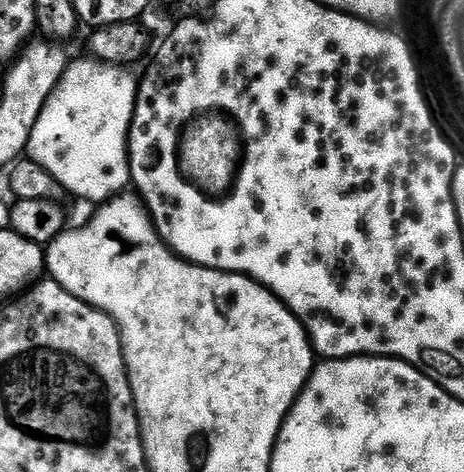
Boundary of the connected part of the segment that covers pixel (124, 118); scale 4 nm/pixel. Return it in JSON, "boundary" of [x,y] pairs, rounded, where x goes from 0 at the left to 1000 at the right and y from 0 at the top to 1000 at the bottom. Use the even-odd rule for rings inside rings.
{"boundary":[[[183,125],[149,140],[129,180],[116,189],[78,269],[65,288],[63,331],[101,358],[136,400],[153,400],[164,417],[194,430],[226,430],[256,415],[282,390],[280,263],[289,258],[289,227],[297,218],[300,174],[278,144],[228,138],[220,129]]]}

